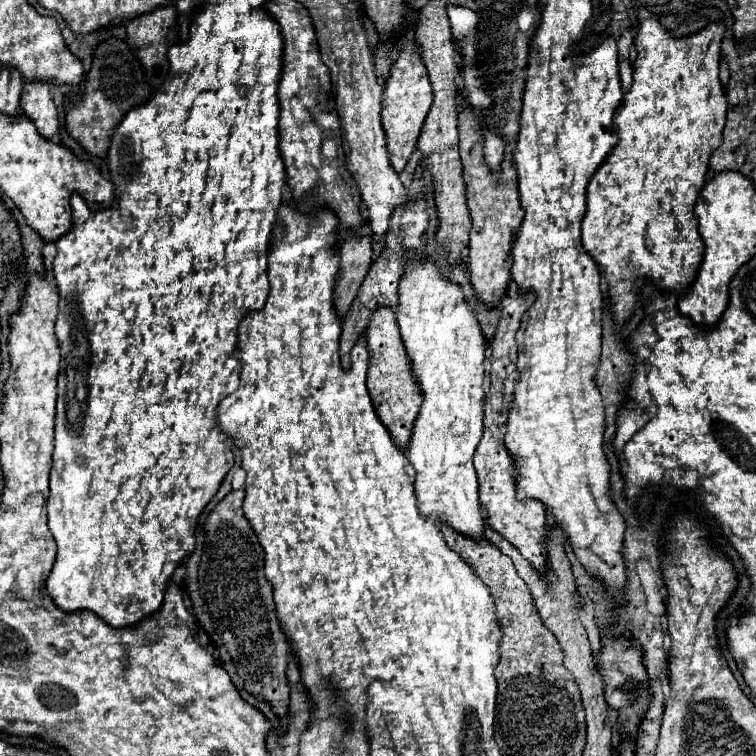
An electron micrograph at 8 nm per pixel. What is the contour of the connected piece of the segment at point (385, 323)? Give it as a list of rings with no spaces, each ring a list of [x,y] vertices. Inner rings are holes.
[[[380,307],[368,325],[366,331],[368,341],[368,353],[370,353],[370,367],[368,367],[368,391],[372,397],[372,403],[376,407],[378,419],[388,429],[392,441],[404,451],[408,447],[414,421],[420,413],[422,405],[422,389],[412,375],[412,363],[404,349],[402,335],[396,323],[396,315],[390,307]]]

